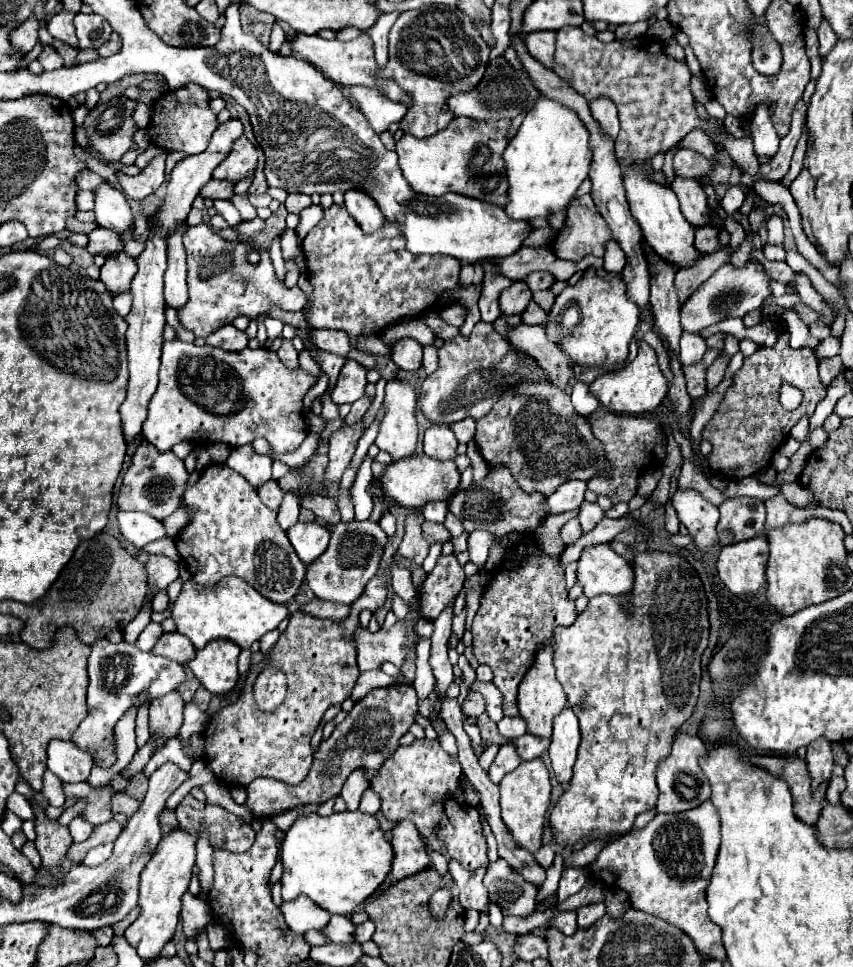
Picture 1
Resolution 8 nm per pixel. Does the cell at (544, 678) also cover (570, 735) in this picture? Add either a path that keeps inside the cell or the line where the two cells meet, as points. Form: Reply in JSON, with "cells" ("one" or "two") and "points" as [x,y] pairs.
{"cells":"two","points":[[551,737],[553,732],[554,718],[556,718],[556,716],[559,716],[560,712],[562,712],[562,710],[565,707],[567,707]]}

